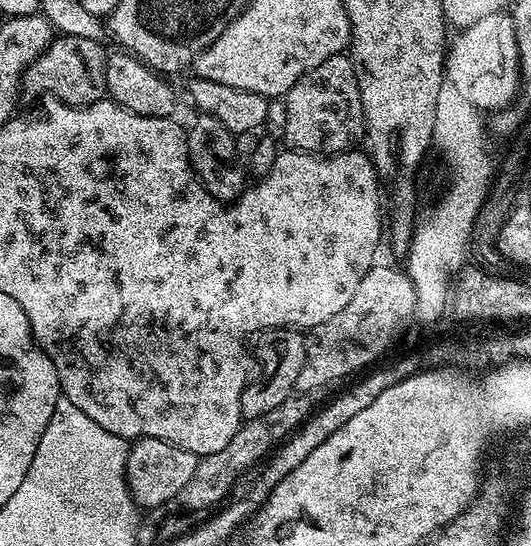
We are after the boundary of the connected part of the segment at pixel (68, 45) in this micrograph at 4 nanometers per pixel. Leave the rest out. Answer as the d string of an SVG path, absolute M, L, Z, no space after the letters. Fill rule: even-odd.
M77 36L52 37L51 42L23 71L21 90L31 98L50 96L66 106L91 106L106 95L105 64L108 51L100 43Z

